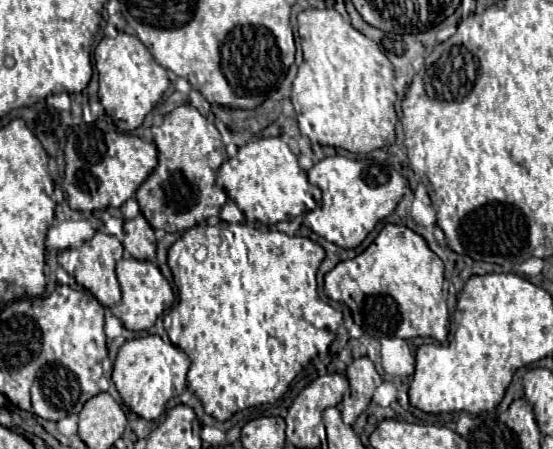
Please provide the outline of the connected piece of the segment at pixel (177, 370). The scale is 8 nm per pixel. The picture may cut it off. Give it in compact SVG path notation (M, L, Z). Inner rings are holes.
M145 335L123 343L117 353L113 383L123 403L143 419L157 419L169 399L181 395L187 387L189 357L171 343L165 343L159 335Z

